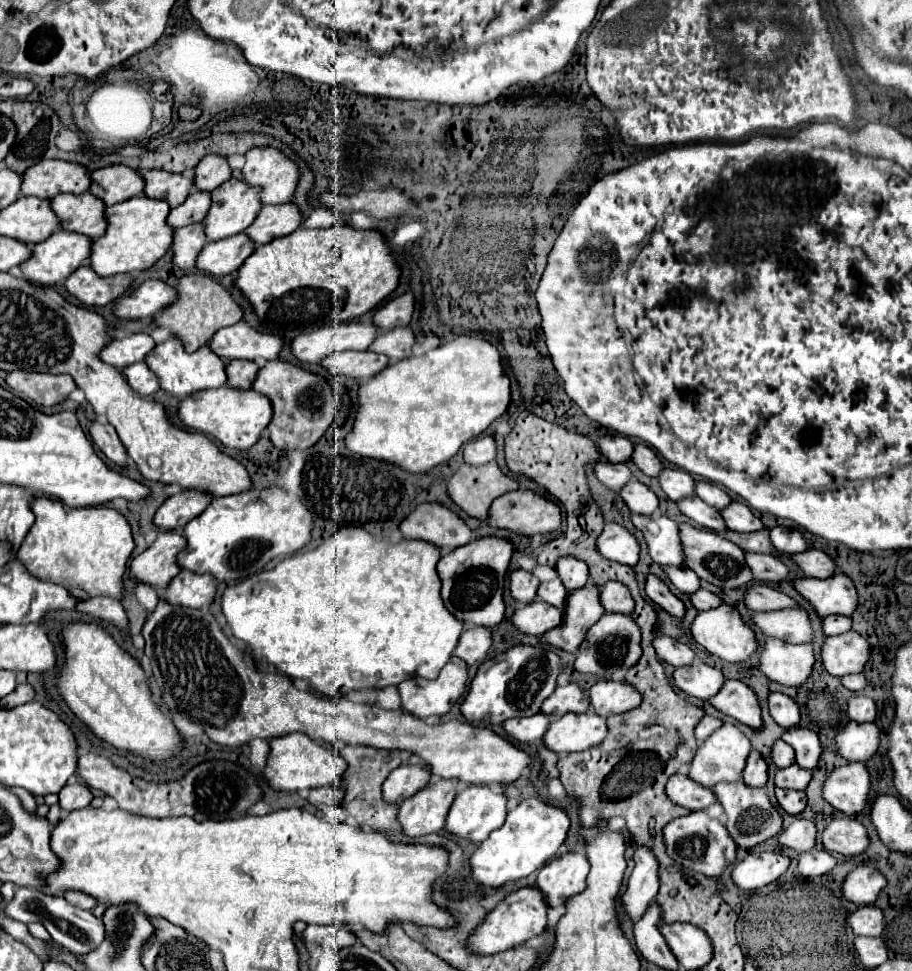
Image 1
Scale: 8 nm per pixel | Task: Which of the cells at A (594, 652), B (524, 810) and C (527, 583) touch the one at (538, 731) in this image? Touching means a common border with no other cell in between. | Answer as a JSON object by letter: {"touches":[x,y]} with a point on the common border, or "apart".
{"A":"apart","B":"apart","C":"apart"}

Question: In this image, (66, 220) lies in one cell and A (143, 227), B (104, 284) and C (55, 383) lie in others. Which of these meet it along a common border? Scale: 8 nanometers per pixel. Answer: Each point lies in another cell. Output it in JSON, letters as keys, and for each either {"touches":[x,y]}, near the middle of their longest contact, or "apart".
{"A":{"touches":[105,225]},"B":"apart","C":"apart"}

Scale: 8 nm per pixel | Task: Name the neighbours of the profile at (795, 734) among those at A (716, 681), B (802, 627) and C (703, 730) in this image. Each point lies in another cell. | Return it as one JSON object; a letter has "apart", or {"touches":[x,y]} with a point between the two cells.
{"A":"apart","B":"apart","C":"apart"}

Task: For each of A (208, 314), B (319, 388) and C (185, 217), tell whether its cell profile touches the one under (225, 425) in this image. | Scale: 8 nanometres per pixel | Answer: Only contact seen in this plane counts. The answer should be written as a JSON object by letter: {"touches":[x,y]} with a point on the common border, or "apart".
{"A":"apart","B":{"touches":[269,401]},"C":"apart"}

